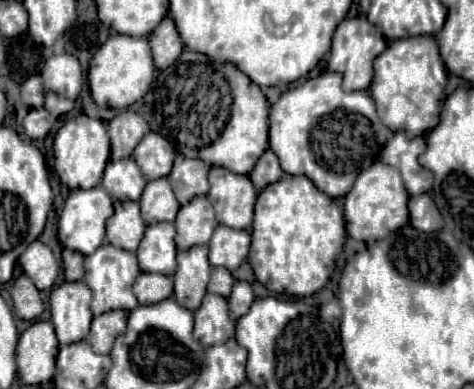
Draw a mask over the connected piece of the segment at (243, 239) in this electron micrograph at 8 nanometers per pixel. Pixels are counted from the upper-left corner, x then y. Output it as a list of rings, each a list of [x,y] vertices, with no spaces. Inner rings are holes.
[[[218,225],[210,239],[210,253],[208,253],[210,265],[234,271],[246,259],[248,247],[250,247],[248,231],[238,231],[226,225]]]

